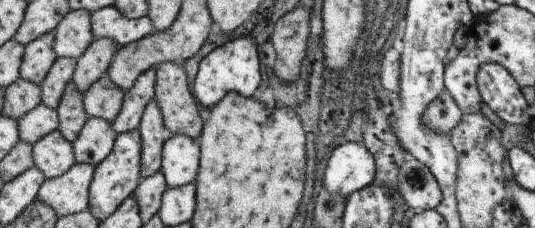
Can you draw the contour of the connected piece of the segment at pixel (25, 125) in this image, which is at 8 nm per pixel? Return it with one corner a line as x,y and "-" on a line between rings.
40,103
16,122
18,125
18,139
33,145
41,137
56,129
58,115
55,110

